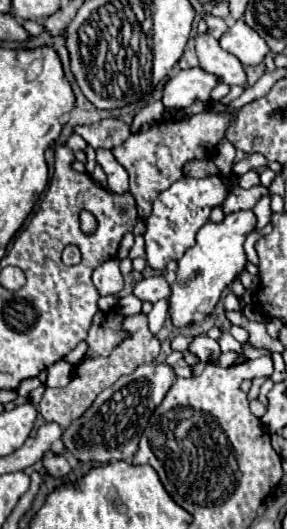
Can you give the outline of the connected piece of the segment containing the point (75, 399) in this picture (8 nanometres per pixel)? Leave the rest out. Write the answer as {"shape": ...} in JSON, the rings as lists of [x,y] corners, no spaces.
{"shape":[[[144,313],[128,317],[128,323],[124,323],[124,327],[128,327],[128,331],[132,331],[132,339],[126,339],[124,343],[120,343],[116,347],[116,351],[112,351],[112,355],[108,355],[104,359],[86,359],[80,365],[76,365],[72,381],[66,387],[44,391],[44,397],[38,405],[38,411],[46,421],[56,421],[56,423],[60,423],[62,429],[66,429],[74,419],[78,419],[92,405],[92,401],[100,395],[100,391],[104,391],[106,387],[116,383],[116,379],[120,379],[122,375],[132,373],[138,365],[152,363],[158,357],[160,343],[150,333]]]}

